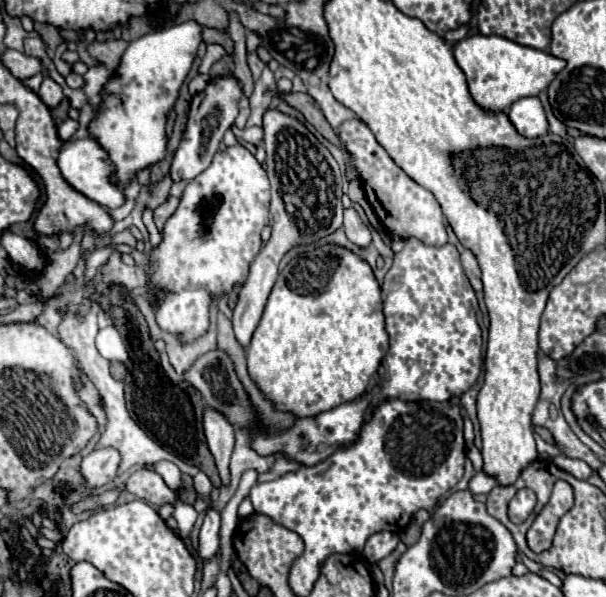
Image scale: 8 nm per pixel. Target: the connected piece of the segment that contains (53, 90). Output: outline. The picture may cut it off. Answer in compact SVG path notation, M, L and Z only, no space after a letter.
M45 78L43 80L43 84L41 84L41 88L39 88L39 98L49 106L49 108L55 108L55 106L59 106L59 102L61 102L61 98L63 98L63 92L61 92L61 86L53 80L53 78Z

